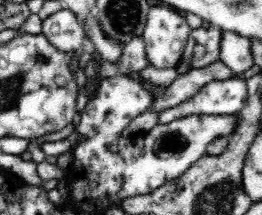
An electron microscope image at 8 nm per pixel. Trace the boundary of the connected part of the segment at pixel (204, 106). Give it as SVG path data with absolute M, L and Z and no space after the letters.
M234 77L224 81L212 81L194 97L159 113L157 124L170 123L194 114L232 115L245 106L246 100L246 80Z

